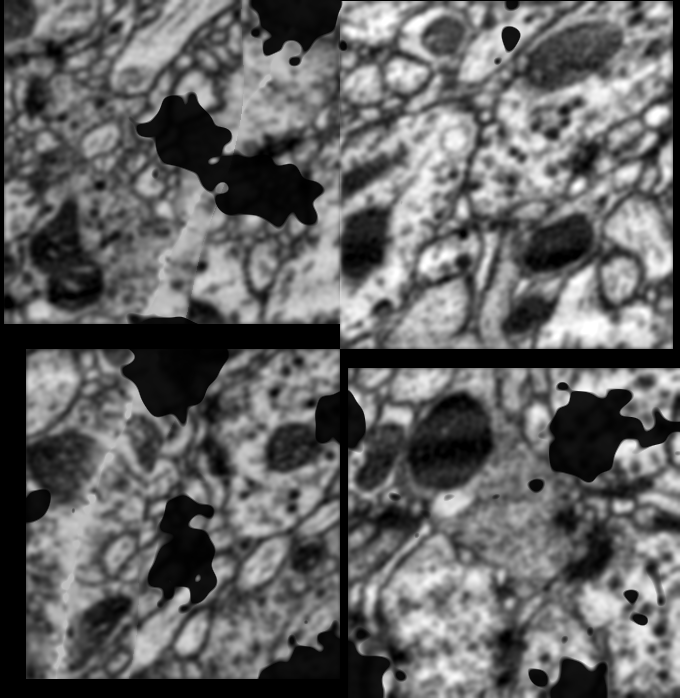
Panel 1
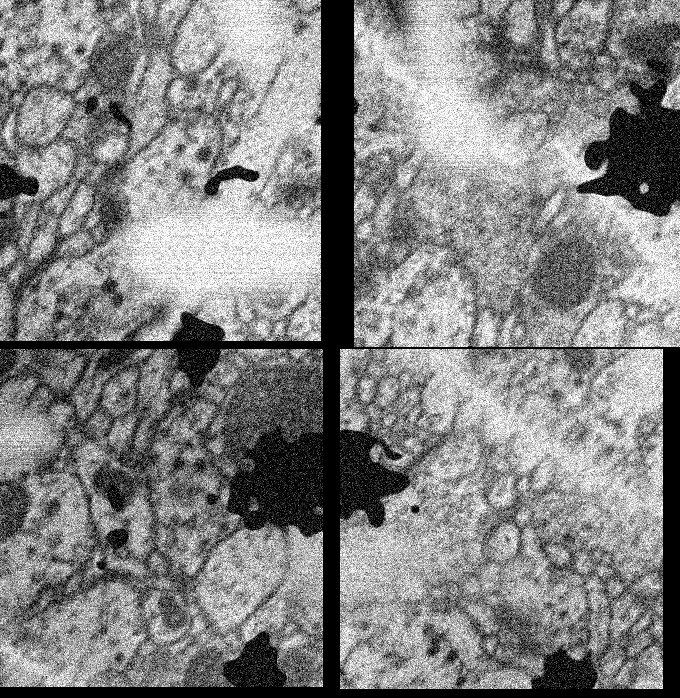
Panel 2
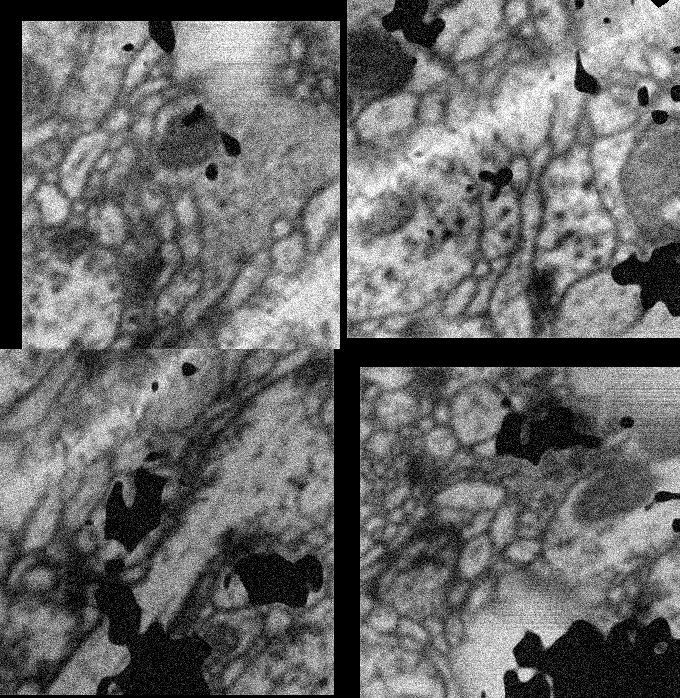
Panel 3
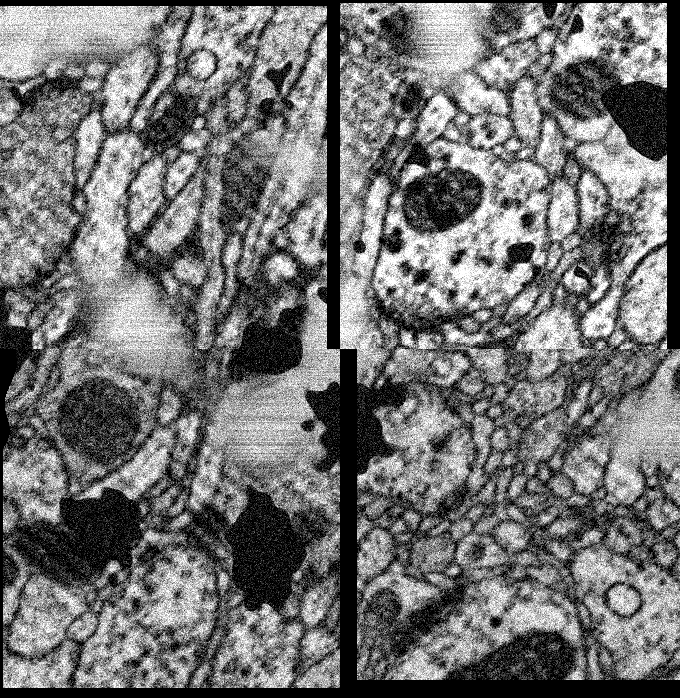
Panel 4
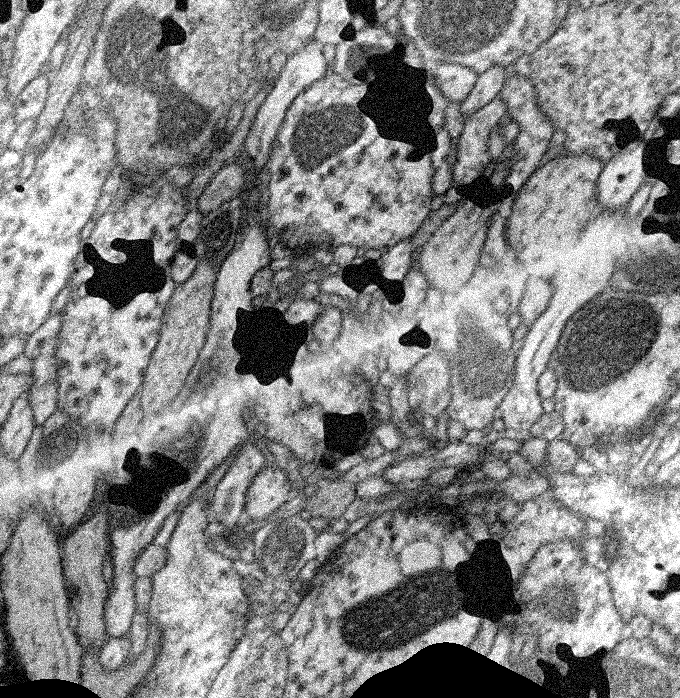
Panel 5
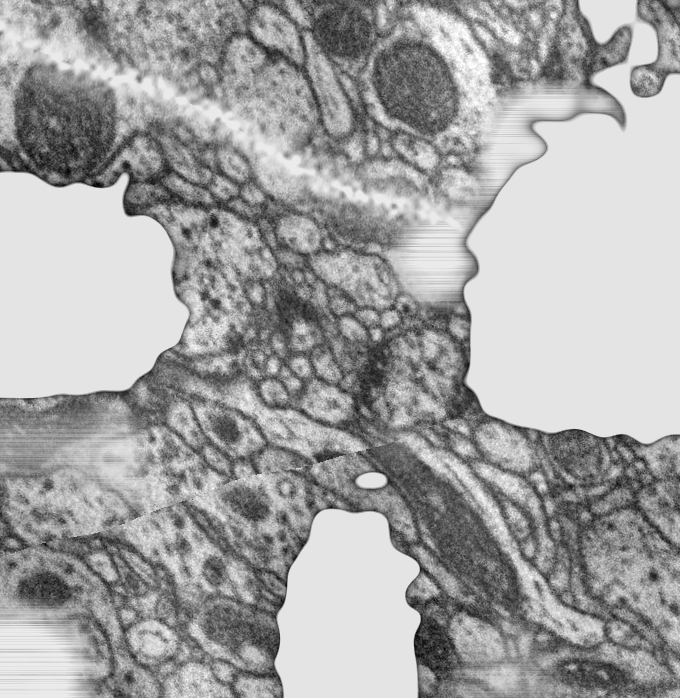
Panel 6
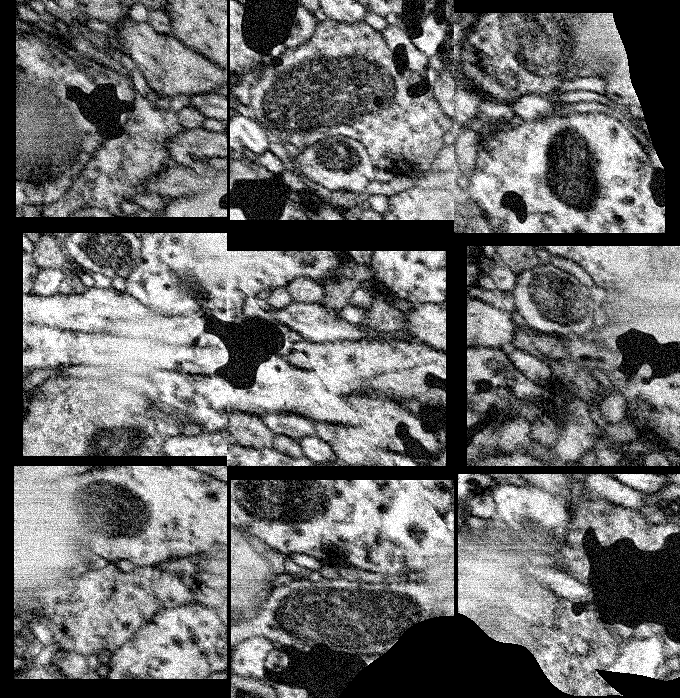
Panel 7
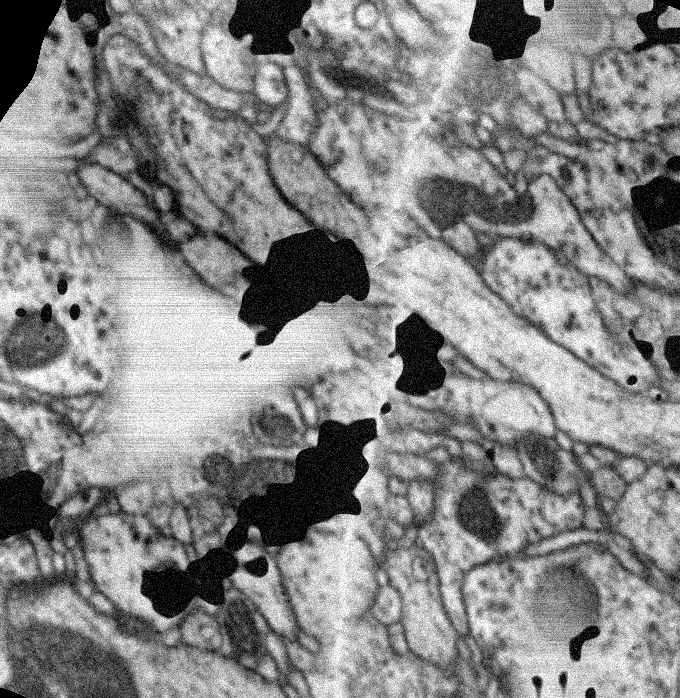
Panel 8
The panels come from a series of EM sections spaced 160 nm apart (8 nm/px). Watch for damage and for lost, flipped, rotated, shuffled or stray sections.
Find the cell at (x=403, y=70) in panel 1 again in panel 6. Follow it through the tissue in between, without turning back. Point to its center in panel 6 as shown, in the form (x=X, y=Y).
(x=502, y=444)

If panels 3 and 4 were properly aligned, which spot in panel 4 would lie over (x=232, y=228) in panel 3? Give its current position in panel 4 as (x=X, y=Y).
(x=321, y=527)

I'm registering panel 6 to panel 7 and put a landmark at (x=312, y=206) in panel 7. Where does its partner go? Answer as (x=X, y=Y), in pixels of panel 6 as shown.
(x=328, y=317)

